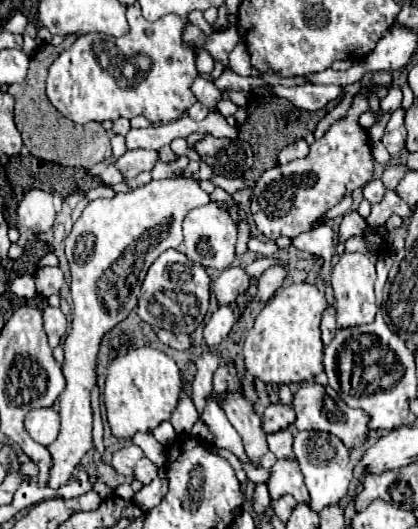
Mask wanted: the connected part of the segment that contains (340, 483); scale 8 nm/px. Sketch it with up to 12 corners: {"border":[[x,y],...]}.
{"border":[[297,431],[293,443],[309,507],[345,497],[349,449],[323,431]]}

